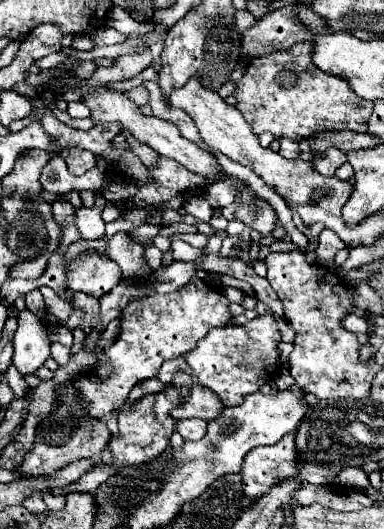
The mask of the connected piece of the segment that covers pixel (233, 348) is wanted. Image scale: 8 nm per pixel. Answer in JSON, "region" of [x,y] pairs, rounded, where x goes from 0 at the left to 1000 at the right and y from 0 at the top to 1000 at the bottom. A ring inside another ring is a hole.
{"region":[[[664,597],[633,616],[596,612],[581,620],[549,620],[544,631],[513,647],[508,662],[482,669],[482,681],[503,696],[518,726],[555,737],[586,767],[617,767],[633,749],[664,745],[685,726],[711,718],[727,688],[727,643],[732,635],[716,597]],[[544,650],[560,650],[560,658]]]}

